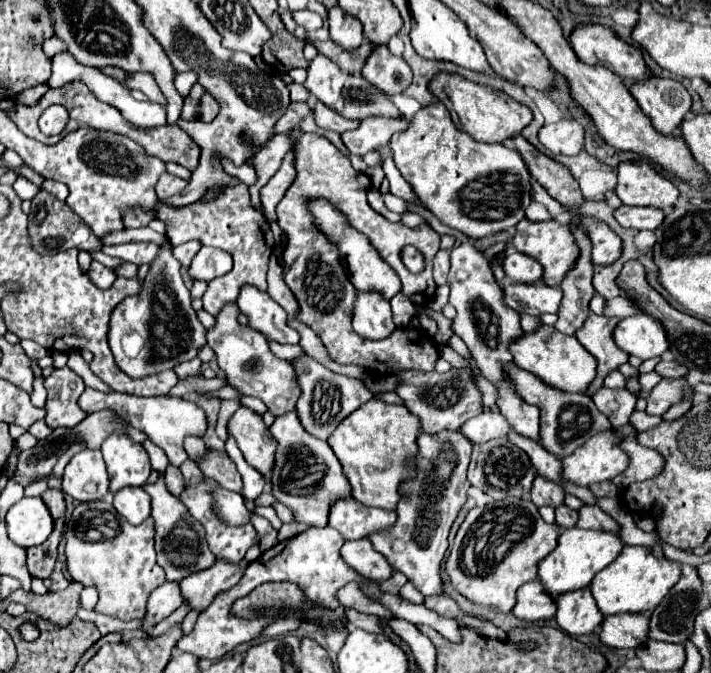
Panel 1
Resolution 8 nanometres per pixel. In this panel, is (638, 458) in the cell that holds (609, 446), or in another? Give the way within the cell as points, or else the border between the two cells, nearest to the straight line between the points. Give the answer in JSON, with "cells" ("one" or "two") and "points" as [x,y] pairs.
{"cells":"two","points":[[613,481],[629,465],[629,457],[627,456],[627,454],[625,454],[625,451],[620,447],[620,441]]}

